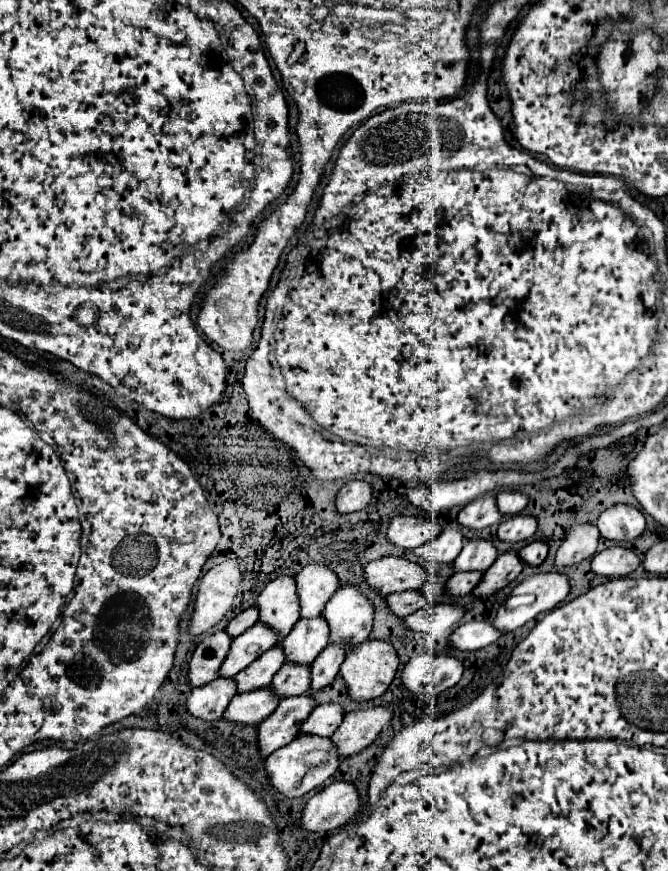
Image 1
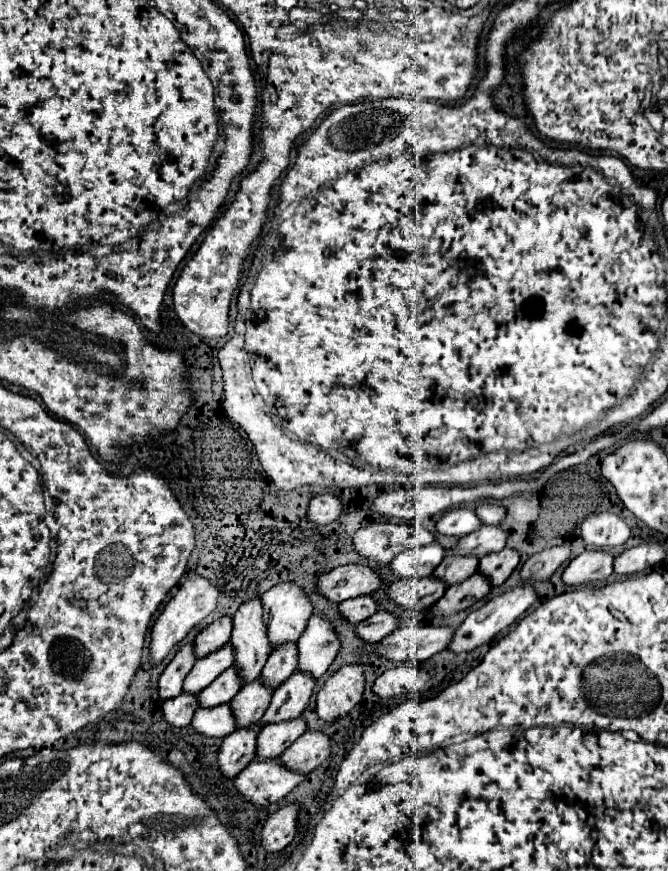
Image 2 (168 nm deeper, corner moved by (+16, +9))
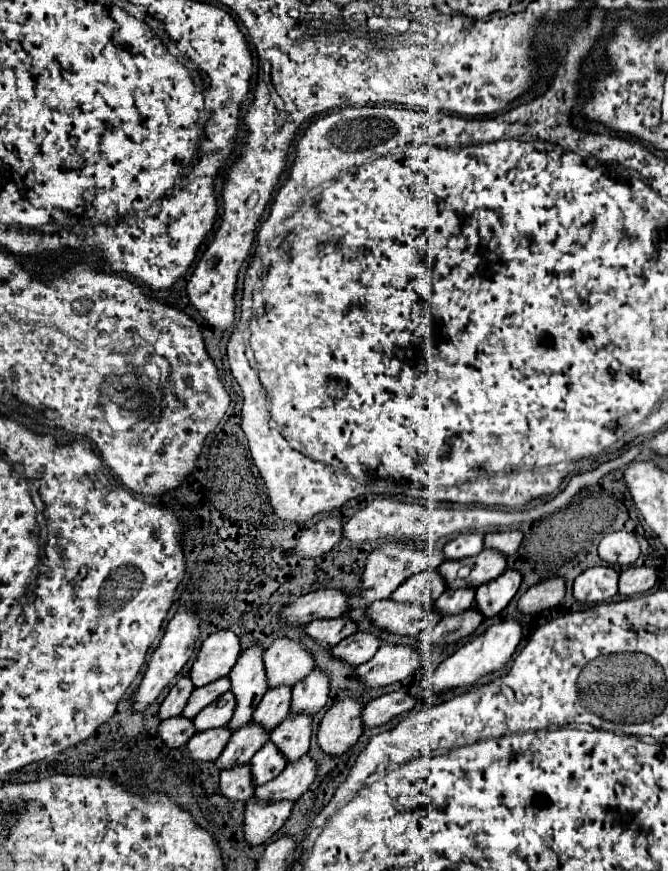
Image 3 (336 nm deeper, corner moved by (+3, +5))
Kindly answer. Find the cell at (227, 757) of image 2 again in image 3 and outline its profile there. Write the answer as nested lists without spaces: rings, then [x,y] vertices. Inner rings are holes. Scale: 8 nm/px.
[[[249,764],[245,766],[233,766],[225,772],[221,772],[221,780],[219,780],[219,790],[227,800],[233,802],[247,802],[253,792],[255,786],[251,782],[251,772],[249,772]]]

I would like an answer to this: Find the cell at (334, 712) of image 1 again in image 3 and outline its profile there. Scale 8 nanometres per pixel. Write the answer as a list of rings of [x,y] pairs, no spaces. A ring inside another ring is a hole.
[[[267,742],[259,748],[259,752],[253,756],[251,760],[251,780],[255,786],[261,786],[269,780],[273,780],[275,776],[279,776],[281,770],[285,770],[285,758],[281,756],[281,752],[277,750],[275,744]]]

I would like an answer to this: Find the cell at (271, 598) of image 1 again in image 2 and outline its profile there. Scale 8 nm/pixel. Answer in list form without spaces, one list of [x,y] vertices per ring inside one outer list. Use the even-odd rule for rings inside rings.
[[[252,596],[240,604],[238,612],[234,614],[230,640],[236,650],[234,666],[240,670],[244,684],[258,678],[270,654],[268,632],[264,632],[264,606],[260,596]]]

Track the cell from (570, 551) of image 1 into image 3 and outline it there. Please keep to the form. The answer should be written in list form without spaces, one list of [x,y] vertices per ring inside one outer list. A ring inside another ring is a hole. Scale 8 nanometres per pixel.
[[[547,578],[537,586],[529,588],[517,602],[517,610],[521,614],[539,614],[551,610],[561,604],[565,596],[565,582],[563,578]]]

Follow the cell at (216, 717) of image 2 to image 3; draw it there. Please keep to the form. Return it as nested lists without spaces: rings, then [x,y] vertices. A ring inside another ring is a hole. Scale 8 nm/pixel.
[[[225,726],[207,730],[207,732],[199,732],[185,744],[183,756],[191,758],[191,760],[215,762],[219,758],[219,754],[223,752],[229,736],[231,736],[231,732]]]

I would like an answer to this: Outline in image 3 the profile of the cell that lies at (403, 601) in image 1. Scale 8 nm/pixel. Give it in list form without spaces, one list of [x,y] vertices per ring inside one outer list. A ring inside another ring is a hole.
[[[331,618],[331,620],[313,620],[305,626],[305,636],[319,642],[323,648],[337,646],[343,638],[355,632],[355,624],[349,618]]]

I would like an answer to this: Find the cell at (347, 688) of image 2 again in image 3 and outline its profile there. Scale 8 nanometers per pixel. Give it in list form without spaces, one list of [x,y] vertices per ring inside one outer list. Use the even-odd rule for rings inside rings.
[[[347,698],[347,700],[333,704],[325,712],[319,724],[317,744],[327,756],[337,758],[357,744],[363,732],[361,710],[363,710],[361,702]]]

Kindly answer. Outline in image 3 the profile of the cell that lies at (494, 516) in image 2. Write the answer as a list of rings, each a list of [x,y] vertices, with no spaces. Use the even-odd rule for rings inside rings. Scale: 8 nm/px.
[[[497,530],[485,534],[485,548],[493,548],[497,552],[503,552],[503,556],[513,556],[521,544],[523,534],[519,530]]]

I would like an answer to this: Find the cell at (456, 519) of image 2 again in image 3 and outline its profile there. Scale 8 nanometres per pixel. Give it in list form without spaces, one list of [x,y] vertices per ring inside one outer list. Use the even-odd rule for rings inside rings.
[[[463,532],[445,544],[445,560],[463,560],[469,556],[477,556],[483,550],[483,534],[479,532]]]

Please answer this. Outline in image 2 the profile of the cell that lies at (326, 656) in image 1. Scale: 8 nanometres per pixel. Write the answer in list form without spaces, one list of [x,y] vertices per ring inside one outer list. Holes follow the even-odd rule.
[[[294,672],[288,680],[284,680],[284,684],[280,684],[280,688],[276,688],[272,702],[264,714],[264,722],[274,724],[300,716],[308,706],[314,684],[316,680],[312,680],[312,676]]]

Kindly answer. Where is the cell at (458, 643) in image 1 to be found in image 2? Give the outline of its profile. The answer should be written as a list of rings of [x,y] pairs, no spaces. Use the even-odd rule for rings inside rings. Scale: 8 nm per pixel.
[[[402,626],[378,642],[376,652],[394,662],[424,662],[448,648],[454,640],[454,632],[450,626]]]

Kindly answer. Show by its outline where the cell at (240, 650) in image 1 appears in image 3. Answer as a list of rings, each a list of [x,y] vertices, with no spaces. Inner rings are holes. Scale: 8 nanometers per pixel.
[[[227,676],[215,680],[213,684],[207,684],[203,688],[195,688],[193,694],[191,694],[191,698],[189,698],[189,702],[187,702],[187,706],[185,706],[185,710],[183,710],[185,718],[193,720],[205,706],[213,704],[227,690],[229,690],[229,678]]]

